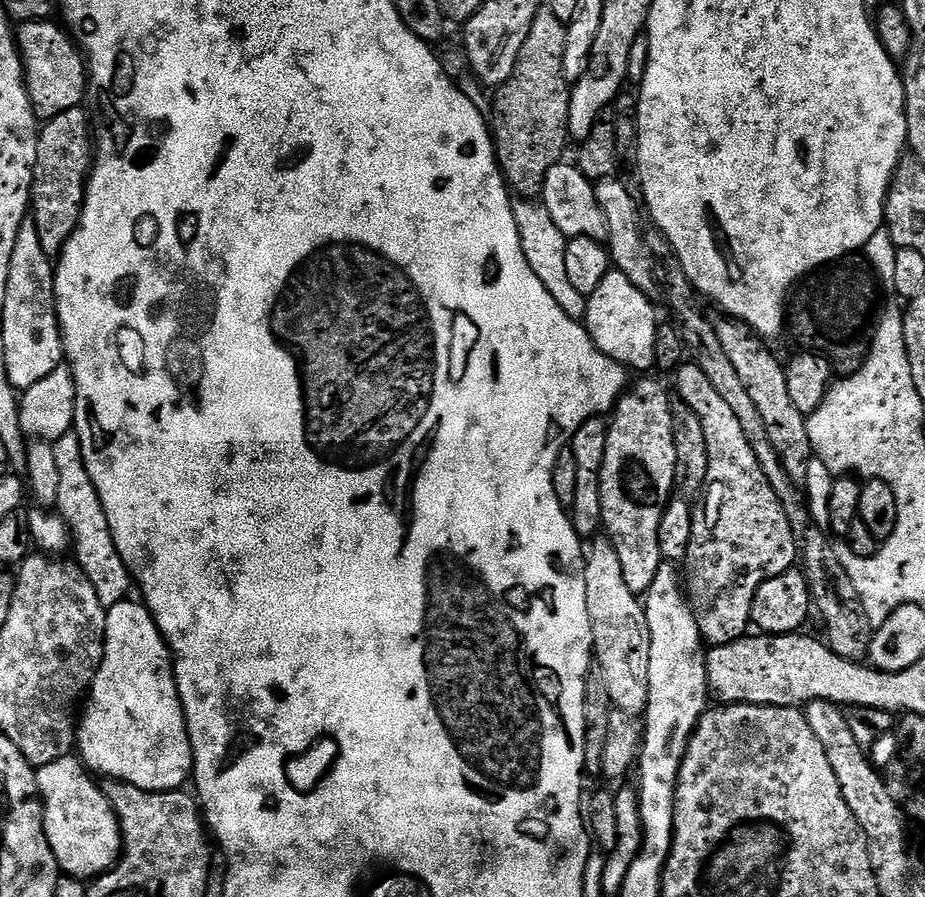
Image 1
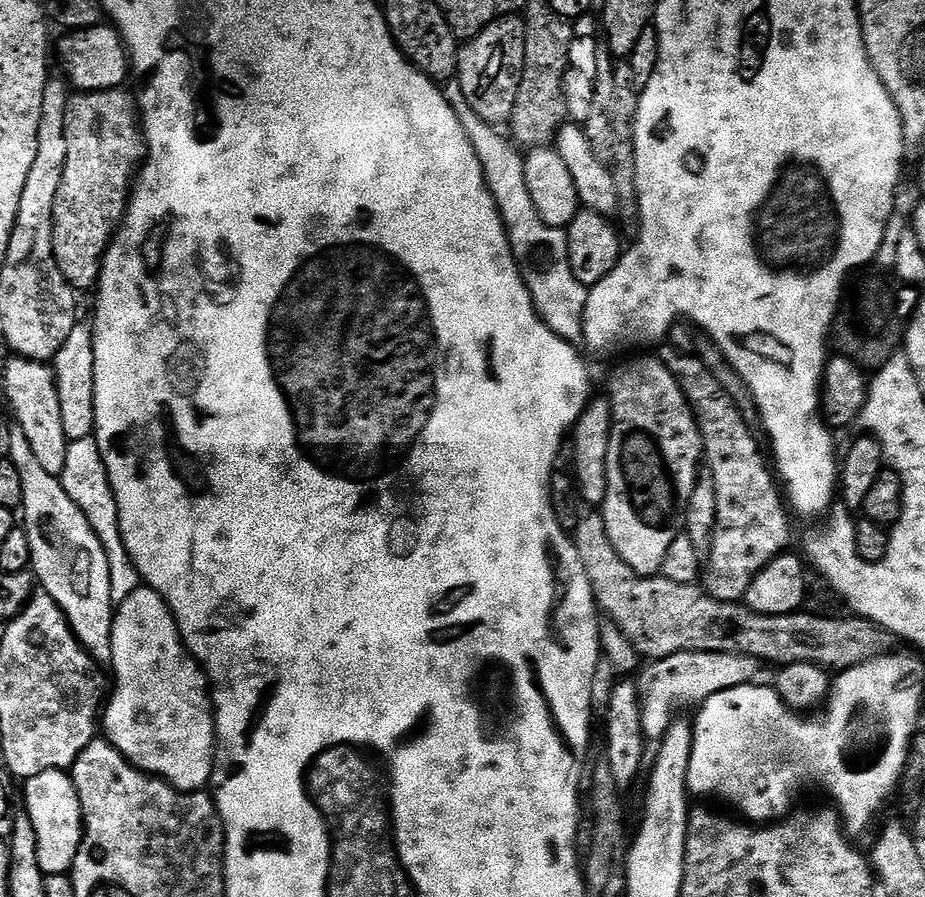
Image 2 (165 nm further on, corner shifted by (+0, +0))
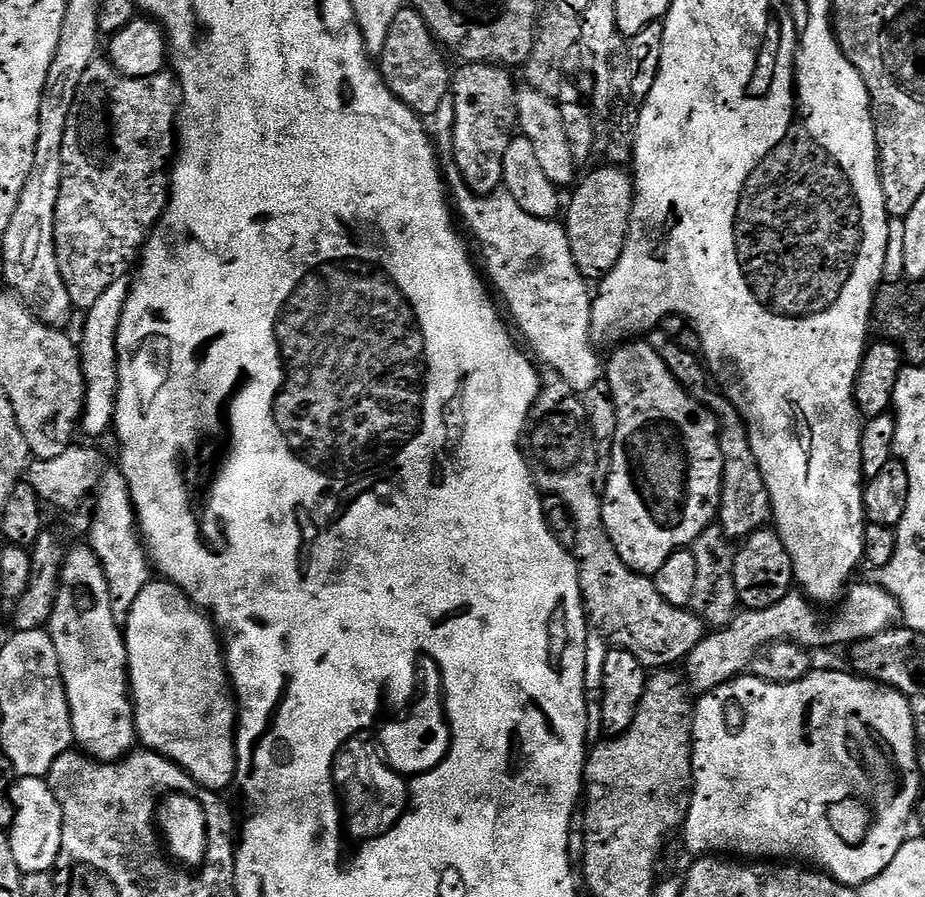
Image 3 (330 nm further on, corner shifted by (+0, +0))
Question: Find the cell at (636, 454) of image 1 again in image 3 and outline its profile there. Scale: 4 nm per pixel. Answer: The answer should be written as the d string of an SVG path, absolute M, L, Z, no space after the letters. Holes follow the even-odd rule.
M625 342L613 352L616 353L609 360L607 357L606 360L606 379L614 394L614 402L618 410L618 426L616 427L616 436L610 445L612 468L610 467L608 481L602 490L604 501L602 518L604 519L604 528L608 532L609 538L614 542L622 562L626 562L626 566L630 566L635 572L642 573L643 576L655 577L656 572L662 570L662 562L666 562L666 558L670 558L670 554L691 546L698 538L698 534L702 534L702 530L709 528L720 515L720 499L724 485L724 459L720 449L720 427L716 424L711 412L673 378L666 362L662 362L662 358L658 358L658 354L647 342Z

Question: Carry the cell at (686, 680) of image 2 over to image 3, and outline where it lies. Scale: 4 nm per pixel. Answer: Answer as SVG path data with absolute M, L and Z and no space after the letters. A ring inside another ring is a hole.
M879 583L855 584L843 593L844 609L833 616L819 616L815 612L817 609L813 601L800 590L794 590L786 598L782 598L782 602L774 602L774 606L766 610L737 611L727 627L709 631L688 655L687 687L696 694L713 692L718 686L728 684L737 676L747 673L760 649L767 648L770 644L779 644L782 640L809 650L832 648L835 644L851 646L860 640L869 640L871 636L885 632L887 628L897 627L901 619L900 603L886 589L881 588Z

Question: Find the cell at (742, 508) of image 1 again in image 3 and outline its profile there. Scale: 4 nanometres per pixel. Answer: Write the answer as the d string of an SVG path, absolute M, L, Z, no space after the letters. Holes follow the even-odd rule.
M659 330L653 331L647 337L646 342L658 354L658 358L662 358L662 362L666 362L673 378L711 412L716 424L720 427L720 449L724 459L724 485L722 486L718 523L721 530L728 535L729 540L742 542L750 534L759 532L773 519L772 499L768 493L764 475L760 472L760 463L754 458L746 422L742 418L742 414L738 414L738 410L728 401L727 395L710 383L709 369L697 353L682 350L682 346L670 342L670 338L666 338L666 334Z

